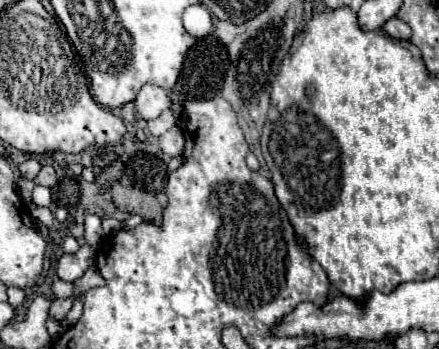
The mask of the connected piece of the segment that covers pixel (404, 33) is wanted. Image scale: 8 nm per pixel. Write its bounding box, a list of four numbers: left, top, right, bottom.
[383,18,411,40]

